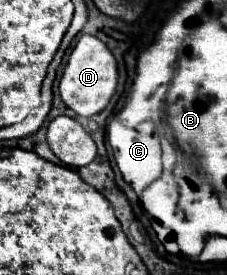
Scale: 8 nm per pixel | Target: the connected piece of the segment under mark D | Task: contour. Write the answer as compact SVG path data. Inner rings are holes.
M80 36L76 48L70 54L70 60L64 68L62 80L60 80L60 98L62 102L74 110L78 116L94 116L106 108L110 102L112 94L116 92L116 82L118 82L118 66L116 58L108 50L108 46L98 40L96 36Z

